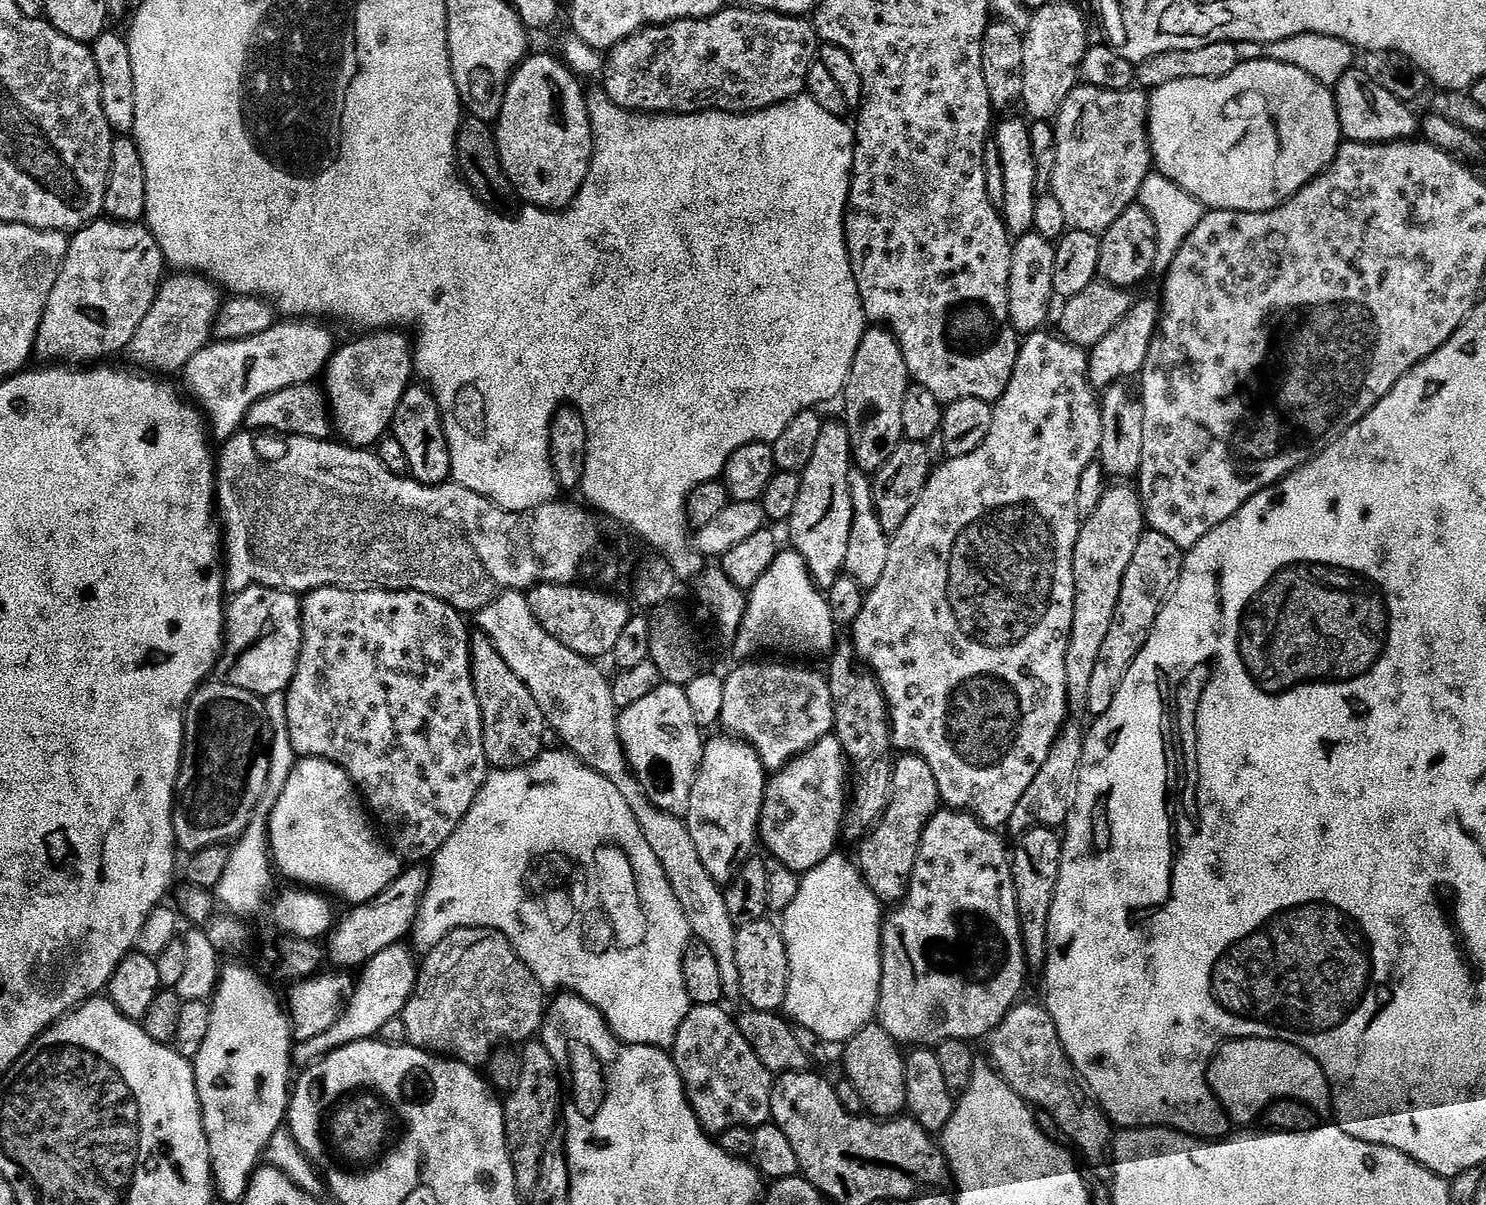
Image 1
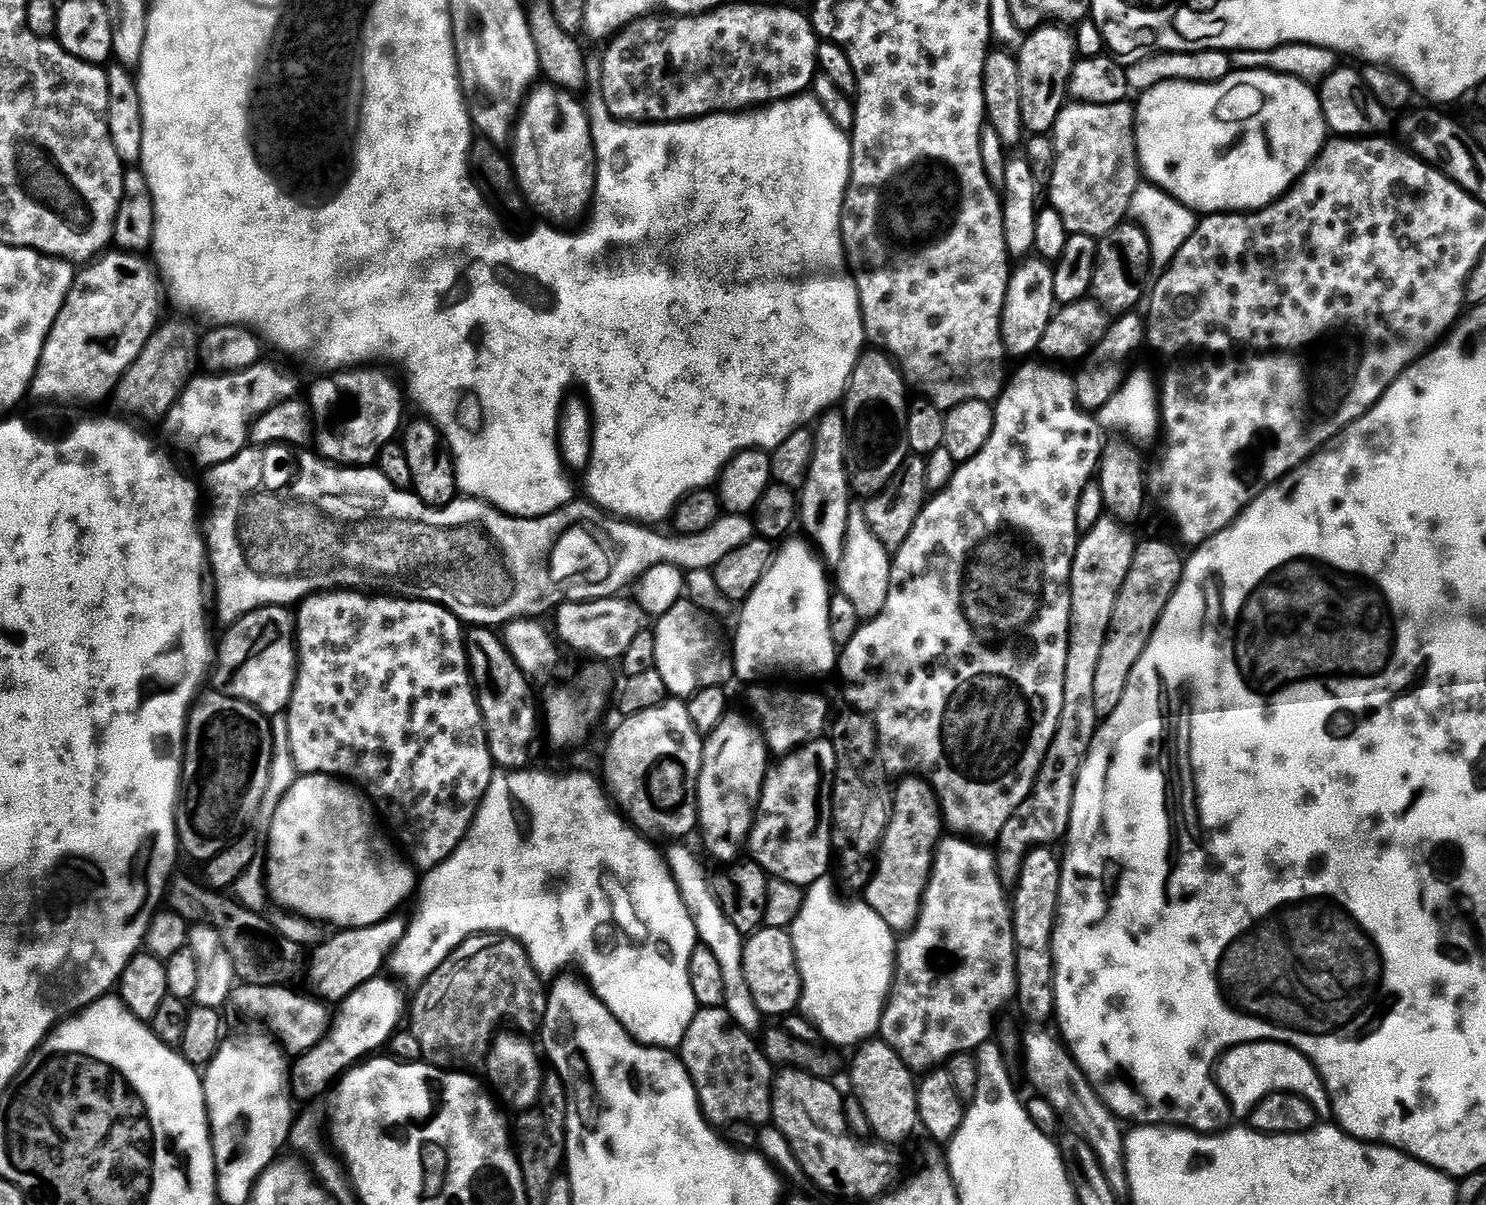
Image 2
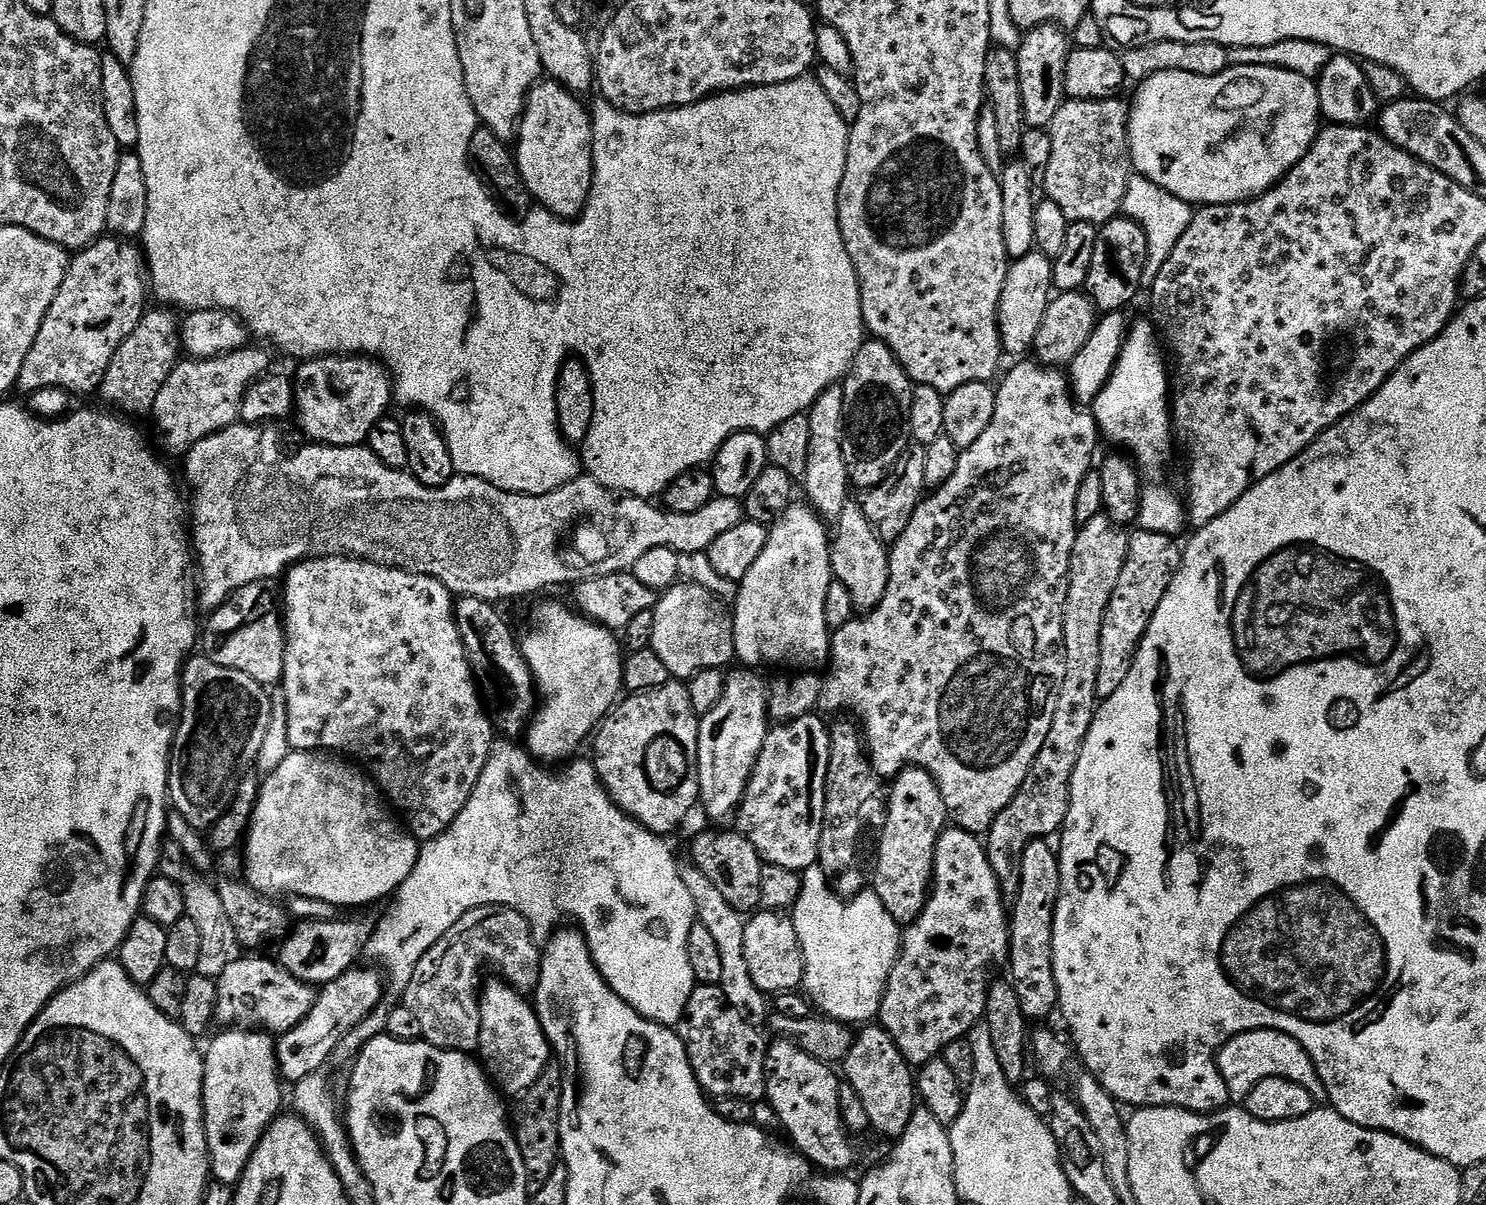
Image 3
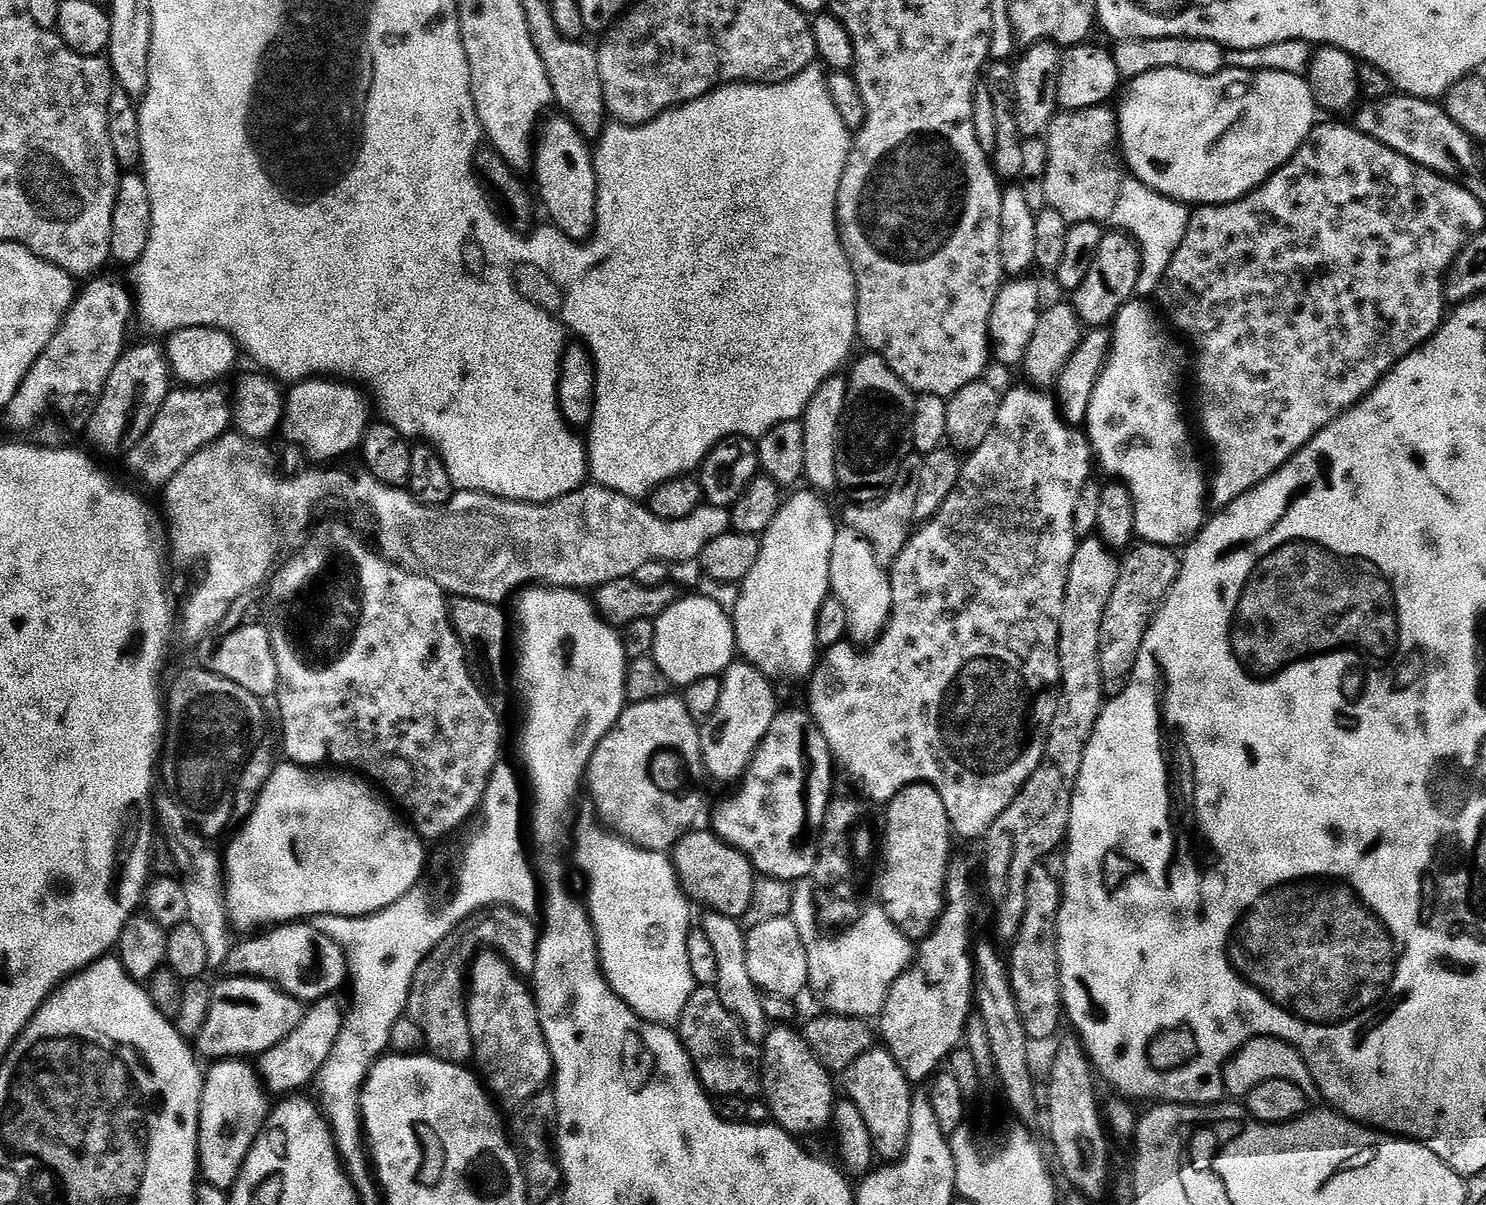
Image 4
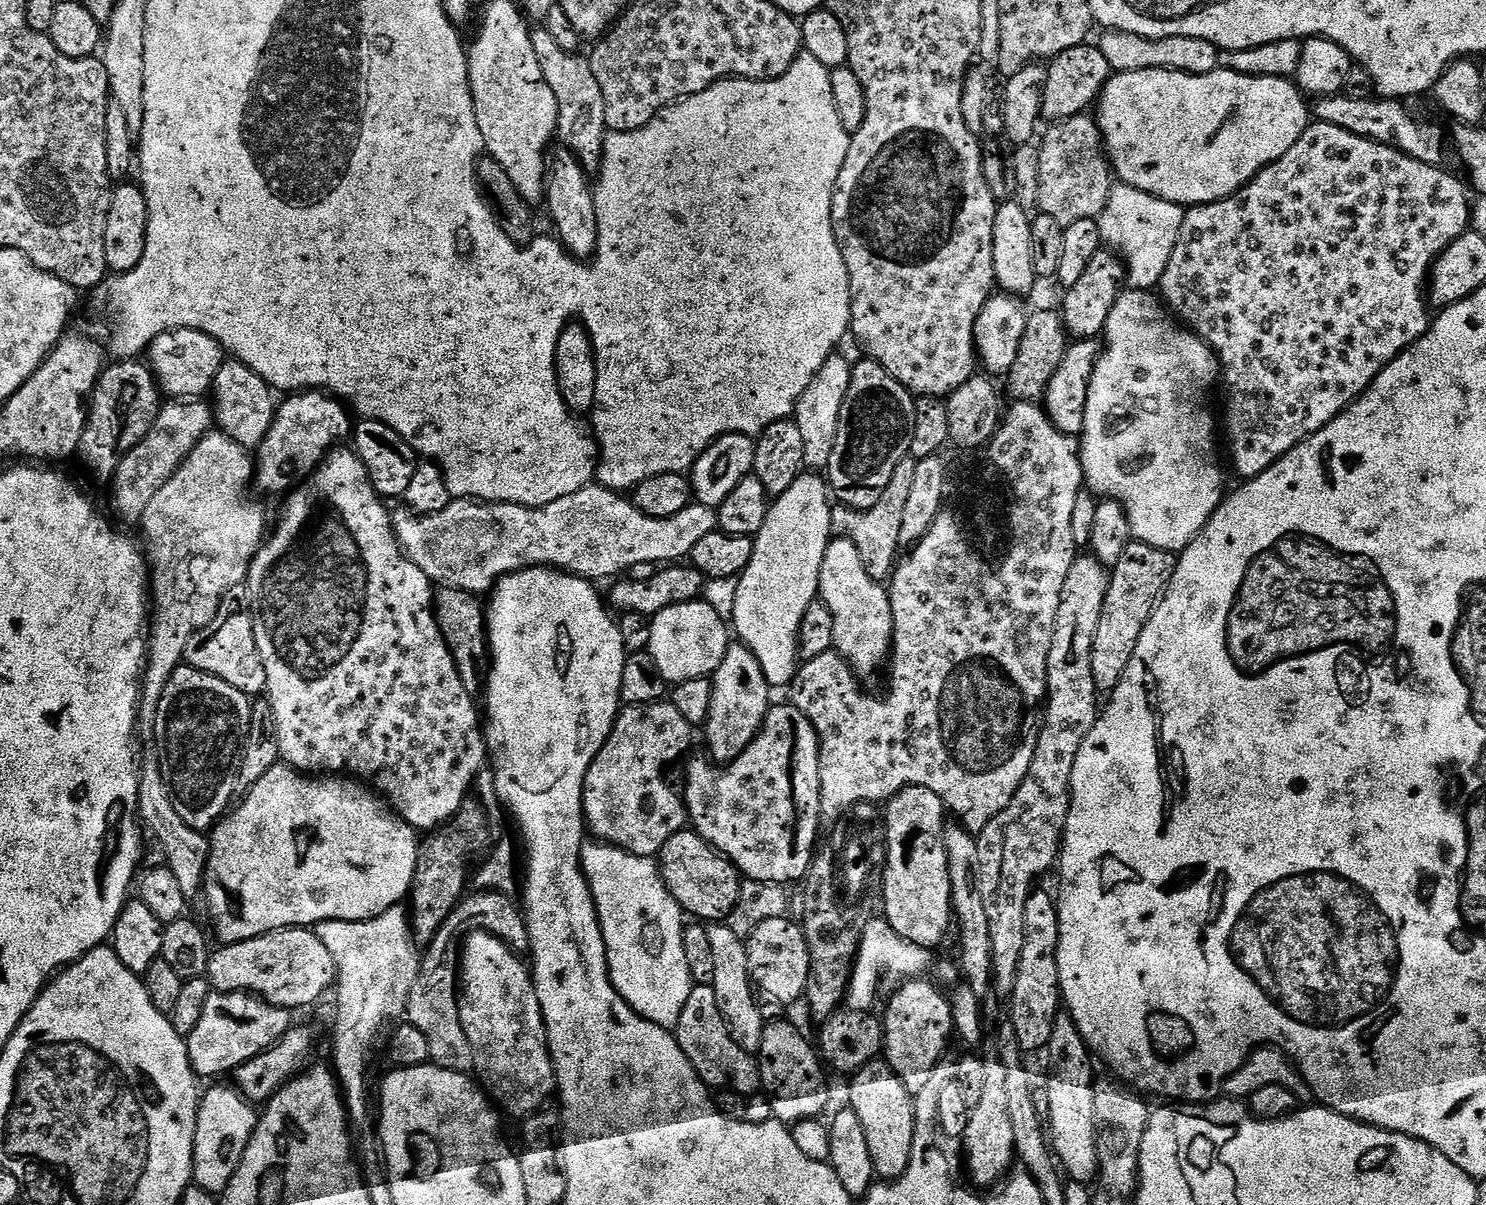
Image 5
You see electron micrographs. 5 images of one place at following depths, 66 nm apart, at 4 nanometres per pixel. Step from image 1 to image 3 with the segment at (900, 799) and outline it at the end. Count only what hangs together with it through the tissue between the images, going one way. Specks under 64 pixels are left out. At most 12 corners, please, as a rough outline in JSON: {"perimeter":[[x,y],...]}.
{"perimeter":[[925,768],[891,781],[876,897],[920,917],[948,807]]}

